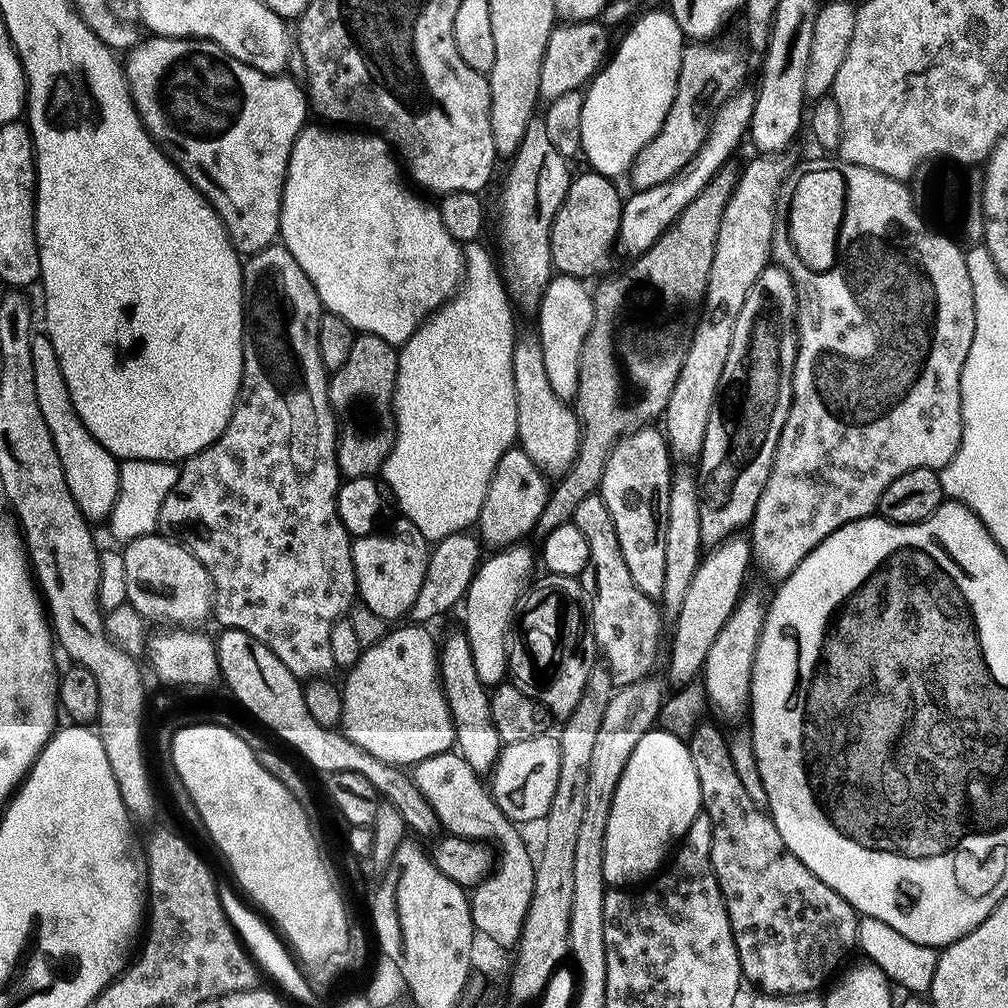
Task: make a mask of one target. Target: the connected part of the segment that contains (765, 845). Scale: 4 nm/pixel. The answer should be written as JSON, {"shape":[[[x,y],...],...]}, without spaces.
{"shape":[[[697,723],[693,728],[691,736],[686,740],[688,749],[690,750],[690,762],[694,762],[694,774],[698,774],[698,790],[700,791],[700,802],[702,810],[706,814],[710,814],[710,826],[712,827],[712,845],[710,846],[710,858],[714,866],[714,874],[718,878],[718,886],[722,890],[722,898],[724,905],[728,911],[730,918],[730,926],[734,934],[734,942],[738,950],[738,958],[740,959],[740,971],[743,979],[748,980],[752,984],[757,984],[761,993],[769,996],[806,996],[815,993],[816,988],[820,988],[824,984],[824,979],[839,966],[844,960],[844,955],[851,948],[857,947],[856,931],[860,925],[858,913],[855,908],[851,908],[834,890],[830,890],[830,886],[826,886],[826,882],[822,882],[816,875],[810,871],[800,859],[786,846],[786,842],[782,842],[782,834],[778,834],[778,826],[772,821],[771,815],[761,805],[754,802],[754,798],[750,798],[750,794],[746,794],[746,786],[742,786],[742,778],[738,778],[738,770],[732,761],[732,753],[730,751],[729,737],[724,737],[724,732],[716,724]]]}

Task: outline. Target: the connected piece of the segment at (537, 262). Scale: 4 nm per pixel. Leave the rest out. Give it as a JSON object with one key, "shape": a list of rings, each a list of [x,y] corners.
{"shape":[[[533,118],[526,126],[526,134],[516,155],[511,157],[504,190],[500,196],[500,244],[504,247],[502,274],[511,303],[524,312],[539,313],[544,287],[551,282],[552,227],[554,218],[566,198],[574,179],[568,169],[569,161],[558,150],[546,131],[543,119]]]}

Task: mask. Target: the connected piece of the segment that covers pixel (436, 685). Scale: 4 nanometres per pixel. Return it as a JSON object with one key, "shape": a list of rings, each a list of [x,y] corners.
{"shape":[[[404,623],[396,626],[401,628],[393,627],[374,646],[364,648],[356,665],[347,669],[339,727],[347,740],[374,758],[397,766],[415,766],[455,745],[456,723],[440,680],[437,641],[432,641],[423,623]]]}

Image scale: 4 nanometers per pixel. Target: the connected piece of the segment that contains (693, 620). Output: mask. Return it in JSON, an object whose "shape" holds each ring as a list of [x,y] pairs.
{"shape":[[[744,534],[727,536],[709,552],[712,553],[709,556],[707,553],[697,566],[686,598],[683,599],[681,612],[674,618],[676,629],[672,632],[668,678],[675,686],[693,683],[701,673],[710,646],[714,646],[714,638],[718,638],[722,626],[726,626],[745,591],[744,575],[748,572],[748,564],[750,568],[753,563],[752,546],[749,537]]]}

